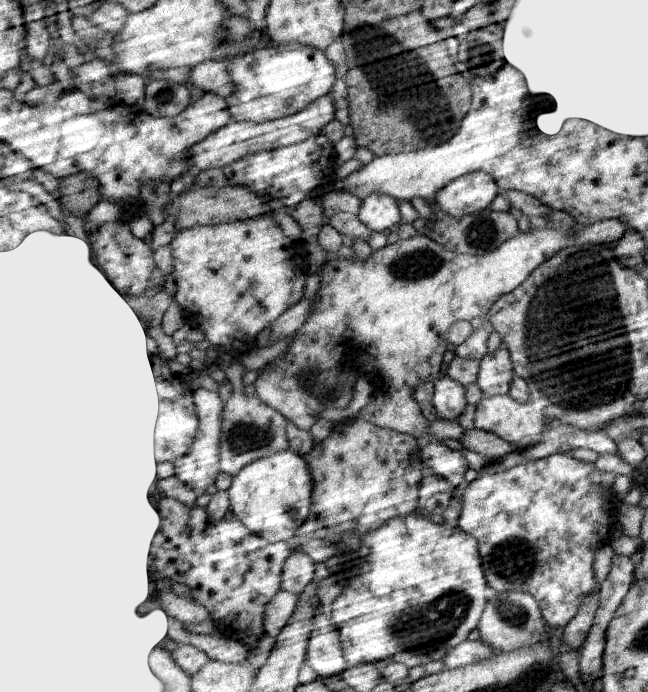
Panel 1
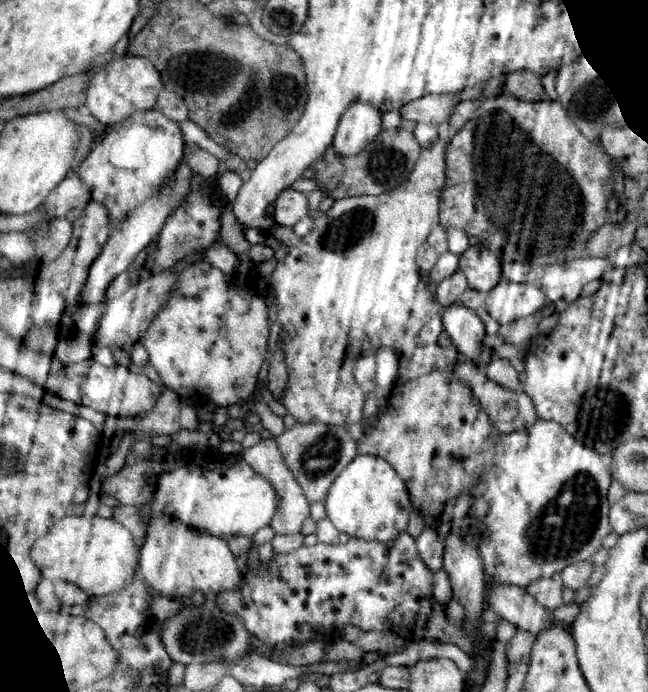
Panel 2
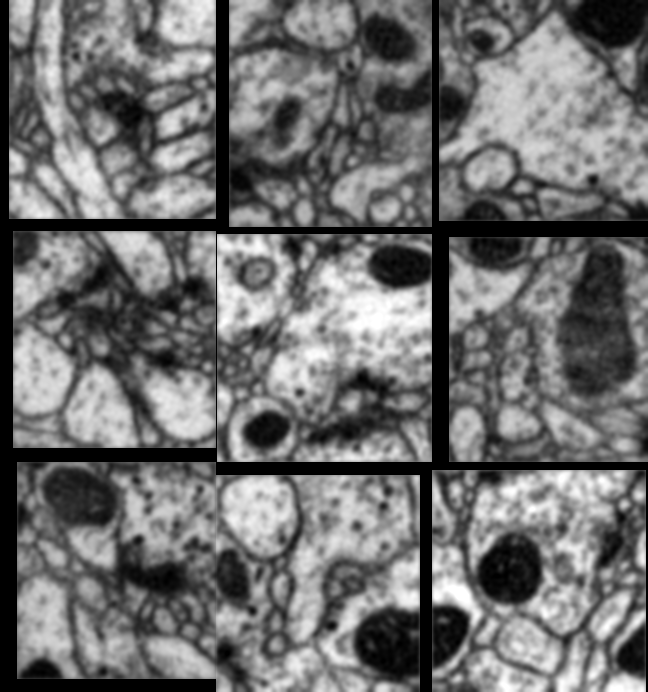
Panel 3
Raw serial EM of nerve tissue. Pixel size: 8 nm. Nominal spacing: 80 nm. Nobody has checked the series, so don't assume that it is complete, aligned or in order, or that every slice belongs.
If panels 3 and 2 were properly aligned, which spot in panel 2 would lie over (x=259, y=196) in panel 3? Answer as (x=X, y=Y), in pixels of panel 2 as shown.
(x=176, y=271)

